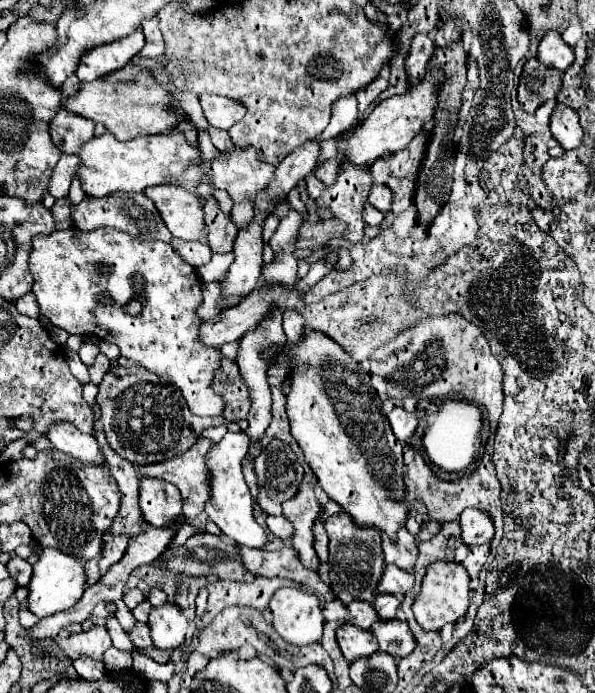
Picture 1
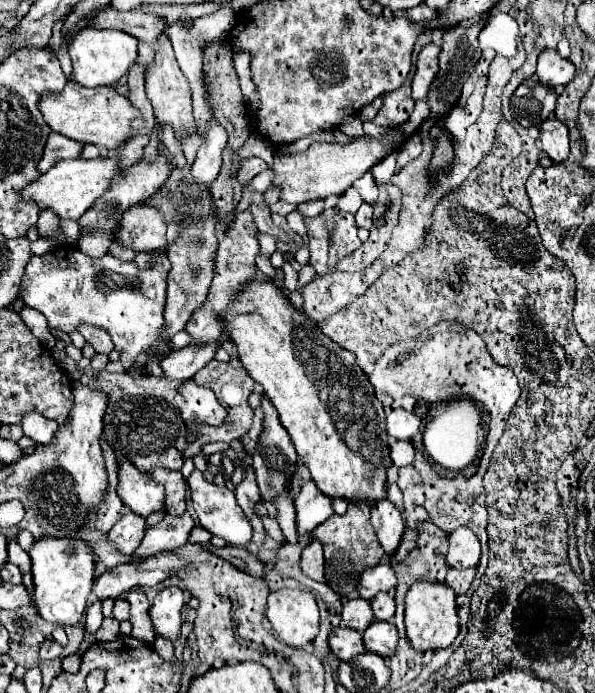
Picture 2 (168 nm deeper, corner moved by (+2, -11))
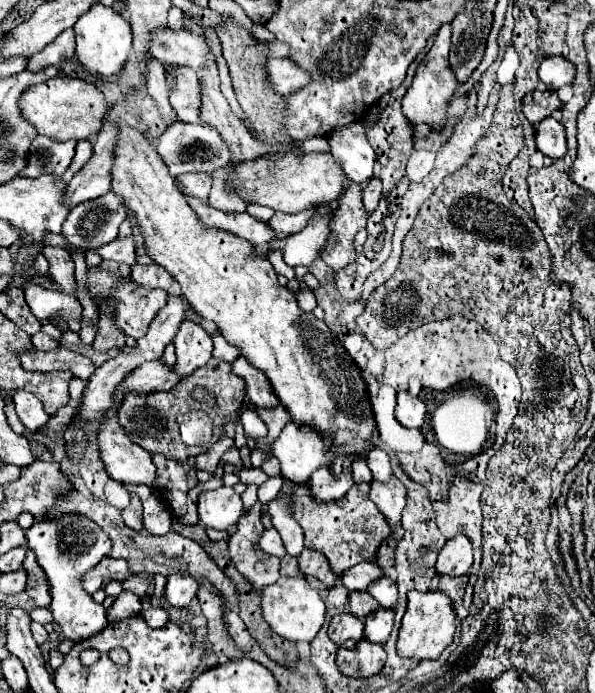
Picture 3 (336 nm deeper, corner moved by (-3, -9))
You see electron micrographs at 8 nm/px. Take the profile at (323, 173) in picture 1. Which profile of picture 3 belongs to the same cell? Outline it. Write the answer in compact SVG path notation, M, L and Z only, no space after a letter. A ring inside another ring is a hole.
M312 209L288 215L288 213L274 213L274 217L268 221L268 227L276 233L276 235L292 235L300 229L304 229L304 221L308 221L308 217L312 215Z

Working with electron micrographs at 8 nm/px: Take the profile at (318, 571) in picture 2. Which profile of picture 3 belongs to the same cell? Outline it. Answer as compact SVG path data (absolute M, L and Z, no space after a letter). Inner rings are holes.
M304 549L298 557L298 569L302 575L310 575L314 579L318 579L326 589L334 587L338 577L332 573L328 559L320 553L320 551L312 551L312 549Z

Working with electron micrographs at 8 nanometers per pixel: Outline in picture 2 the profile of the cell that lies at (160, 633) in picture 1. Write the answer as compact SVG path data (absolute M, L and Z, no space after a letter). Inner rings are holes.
M167 587L155 597L149 609L149 617L157 637L163 637L169 641L179 639L181 625L183 625L183 617L181 617L183 605L185 605L183 591L179 587Z

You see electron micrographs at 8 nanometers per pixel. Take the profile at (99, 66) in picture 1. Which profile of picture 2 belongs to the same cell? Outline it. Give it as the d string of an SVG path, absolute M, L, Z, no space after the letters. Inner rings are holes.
M83 29L77 33L73 43L69 43L69 57L73 61L73 79L81 87L115 85L137 59L137 39L117 29Z

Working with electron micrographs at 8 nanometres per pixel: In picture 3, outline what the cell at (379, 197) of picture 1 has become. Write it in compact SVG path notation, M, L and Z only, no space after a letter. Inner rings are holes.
M362 121L334 129L328 135L328 143L330 153L334 161L342 167L344 175L354 183L366 185L374 175L376 155L366 139L366 129Z

